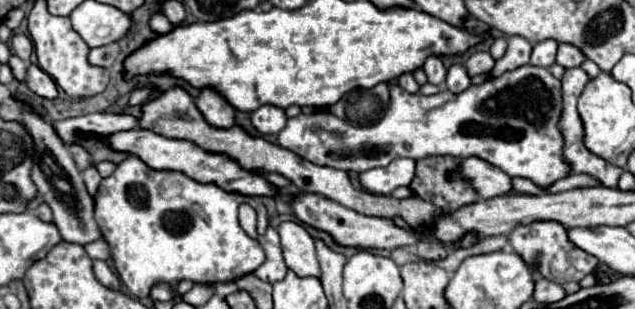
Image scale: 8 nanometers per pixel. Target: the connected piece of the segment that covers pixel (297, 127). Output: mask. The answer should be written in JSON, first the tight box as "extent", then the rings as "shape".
{"extent":[278,66,570,186],"shape":[[[520,66],[500,78],[488,78],[480,86],[470,86],[460,94],[452,94],[448,90],[424,96],[424,94],[408,94],[398,84],[390,84],[390,106],[380,122],[374,126],[352,126],[330,112],[314,112],[314,114],[300,114],[296,118],[288,118],[286,128],[278,134],[278,144],[294,154],[318,164],[318,166],[332,166],[338,170],[356,170],[366,172],[378,166],[388,166],[392,160],[406,156],[412,160],[448,154],[456,158],[478,156],[508,176],[522,176],[532,180],[538,186],[550,186],[558,178],[568,176],[570,168],[562,160],[562,136],[556,128],[562,110],[562,94],[560,94],[560,80],[556,80],[548,68],[538,66]]]}

